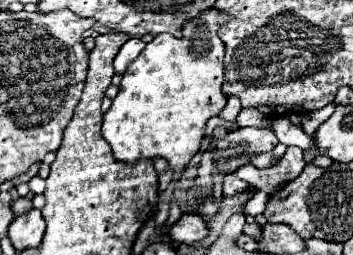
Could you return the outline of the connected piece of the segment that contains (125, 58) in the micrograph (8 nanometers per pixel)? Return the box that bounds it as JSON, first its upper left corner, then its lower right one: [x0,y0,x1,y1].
[114,38,146,74]

